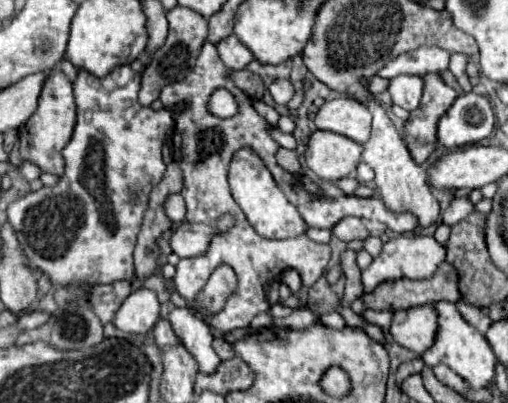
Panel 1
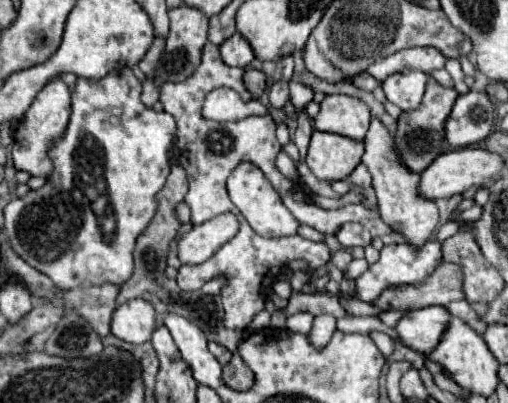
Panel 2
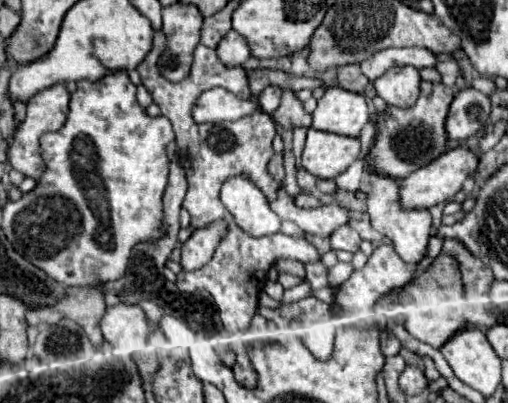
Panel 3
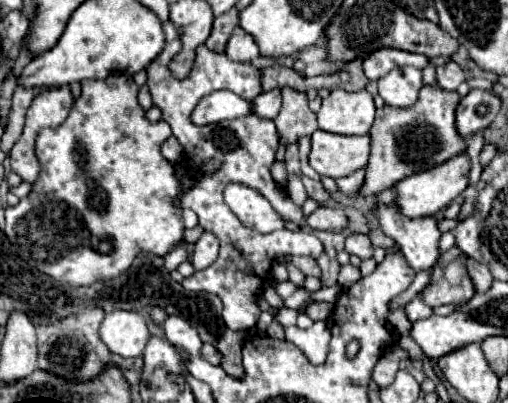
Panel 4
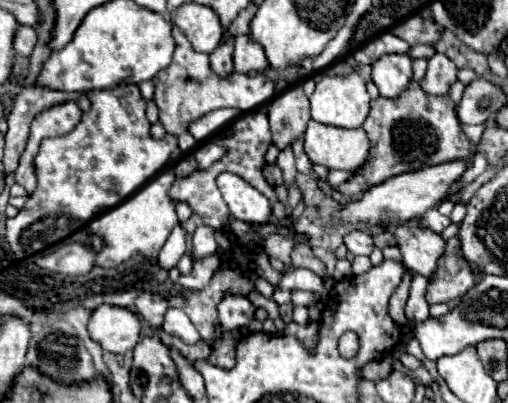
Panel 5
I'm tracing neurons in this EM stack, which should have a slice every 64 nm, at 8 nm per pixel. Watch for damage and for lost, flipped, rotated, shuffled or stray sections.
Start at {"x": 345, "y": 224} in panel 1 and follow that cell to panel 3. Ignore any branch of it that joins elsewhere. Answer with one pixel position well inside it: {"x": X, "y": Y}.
{"x": 345, "y": 238}

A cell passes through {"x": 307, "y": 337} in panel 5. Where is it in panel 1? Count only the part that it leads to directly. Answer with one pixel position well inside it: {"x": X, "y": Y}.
{"x": 333, "y": 320}

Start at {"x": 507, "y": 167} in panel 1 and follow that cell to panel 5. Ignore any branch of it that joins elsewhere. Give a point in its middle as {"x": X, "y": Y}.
{"x": 404, "y": 197}

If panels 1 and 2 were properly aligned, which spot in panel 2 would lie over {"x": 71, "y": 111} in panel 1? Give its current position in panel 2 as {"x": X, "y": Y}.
{"x": 68, "y": 110}

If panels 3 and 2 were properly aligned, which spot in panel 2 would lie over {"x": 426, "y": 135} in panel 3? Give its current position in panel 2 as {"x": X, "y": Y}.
{"x": 432, "y": 135}

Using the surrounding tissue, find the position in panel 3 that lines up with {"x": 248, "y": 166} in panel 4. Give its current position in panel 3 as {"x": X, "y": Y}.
{"x": 244, "y": 166}

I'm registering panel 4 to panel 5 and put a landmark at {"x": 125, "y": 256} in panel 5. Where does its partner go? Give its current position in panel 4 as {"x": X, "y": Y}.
{"x": 130, "y": 265}

